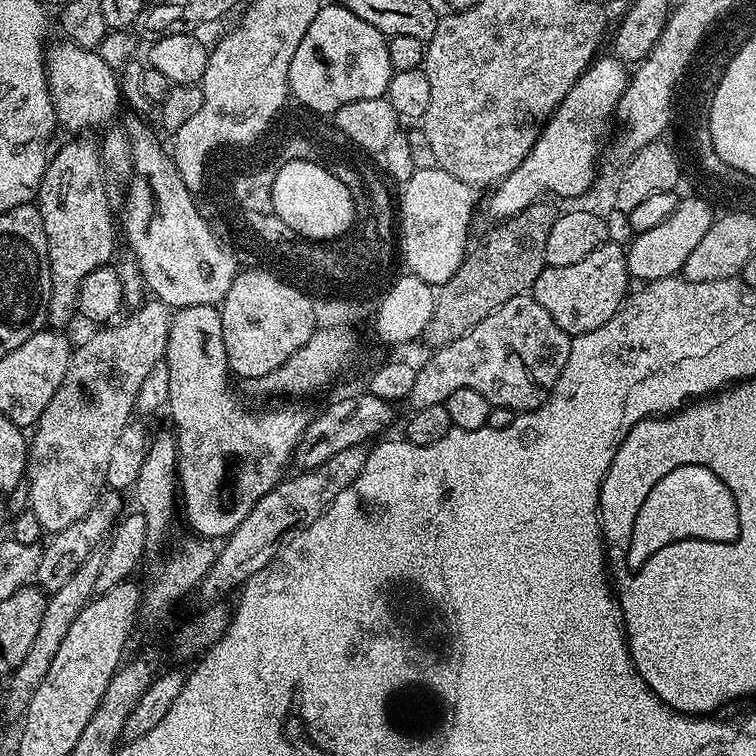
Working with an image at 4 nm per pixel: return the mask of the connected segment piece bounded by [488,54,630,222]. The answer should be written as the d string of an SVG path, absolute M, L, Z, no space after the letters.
M611 54L601 55L588 65L588 69L574 82L574 86L562 98L555 112L544 121L540 136L534 142L530 154L503 180L491 189L488 196L488 212L493 216L493 221L507 220L508 217L526 210L526 206L537 203L541 198L556 198L552 196L580 196L592 184L596 176L596 159L612 132L612 115L617 115L624 99L624 91L628 88L630 72Z

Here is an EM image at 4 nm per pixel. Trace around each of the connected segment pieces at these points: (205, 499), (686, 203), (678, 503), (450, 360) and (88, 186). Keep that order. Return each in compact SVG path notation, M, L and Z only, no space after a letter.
M217 305L190 306L189 308L179 309L173 315L170 334L168 335L168 345L164 351L163 363L167 364L170 370L170 398L166 405L166 412L172 415L172 424L176 427L176 436L174 435L174 443L176 446L176 475L178 477L178 500L182 505L182 516L188 519L188 524L196 531L193 533L197 537L227 538L239 526L242 518L246 518L246 514L250 514L250 510L256 505L258 498L265 496L276 484L280 483L282 477L285 475L284 467L290 464L290 461L295 457L300 436L304 433L308 425L310 412L307 412L304 408L295 408L292 405L295 403L292 402L281 403L284 404L281 408L260 408L257 412L252 408L244 408L243 402L236 397L235 390L228 385L230 373L228 363L226 362L226 346L222 342L222 318L220 317L220 309Z
M688 196L677 203L674 214L661 222L659 226L645 232L638 232L633 235L631 244L627 245L626 255L628 257L628 274L633 281L651 282L679 276L683 273L686 258L702 242L706 230L710 230L714 219L714 211L700 196Z
M720 478L714 482L702 482L708 488L702 498L664 498L656 500L656 512L640 512L636 528L632 552L628 552L628 562L632 570L641 565L660 550L660 544L668 545L682 539L704 539L712 542L728 543L738 536L741 528L738 521L738 508L732 504L730 494L726 492L726 484Z
M530 295L510 298L462 338L435 349L432 357L416 369L414 388L407 403L413 409L443 404L454 390L478 390L494 408L509 408L517 414L531 412L548 399L556 379L570 358L572 337L538 306Z
M72 138L69 144L64 144L60 149L51 153L48 168L44 171L44 177L40 183L40 191L38 193L38 207L42 214L42 222L46 230L46 242L48 243L48 258L53 261L52 266L52 297L50 298L50 306L48 307L48 324L53 329L64 330L67 329L67 324L72 319L77 319L78 313L76 310L76 299L78 298L78 290L82 286L82 278L86 278L86 274L90 274L90 270L100 268L103 264L112 264L114 258L112 255L116 252L116 236L118 240L118 228L112 225L112 212L114 212L113 205L108 202L108 190L104 187L104 170L100 167L100 149L95 143L93 145L90 141L84 140L88 138Z

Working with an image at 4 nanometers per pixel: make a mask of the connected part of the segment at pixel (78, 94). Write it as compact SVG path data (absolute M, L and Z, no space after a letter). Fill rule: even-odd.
M71 42L63 43L49 43L44 53L44 67L48 69L48 89L57 125L61 129L69 128L72 134L84 134L87 128L103 129L111 125L112 115L122 108L117 71L102 62L99 51Z

